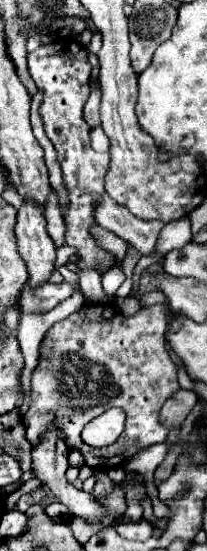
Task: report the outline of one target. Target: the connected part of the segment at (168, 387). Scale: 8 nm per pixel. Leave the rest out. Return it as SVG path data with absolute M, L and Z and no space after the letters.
M89 304L49 328L39 346L39 350L49 348L49 364L41 364L39 356L39 364L31 374L29 410L23 416L29 444L37 444L37 436L49 424L57 424L57 428L65 428L65 442L71 448L81 448L83 456L93 454L95 450L91 446L81 444L81 430L91 418L113 406L123 408L127 414L125 448L123 444L115 444L123 458L131 458L143 448L165 442L167 430L159 422L159 410L181 388L177 382L177 366L167 352L165 332L163 304L141 308L131 316L125 316L113 306Z

